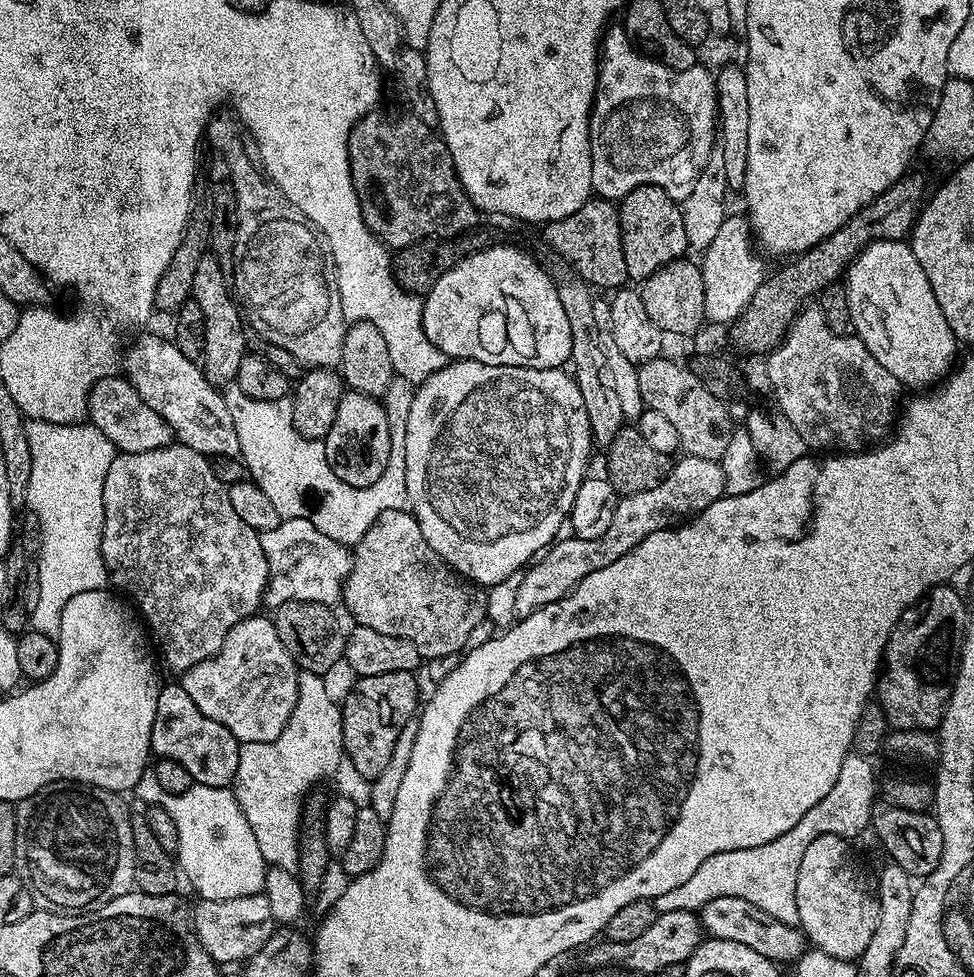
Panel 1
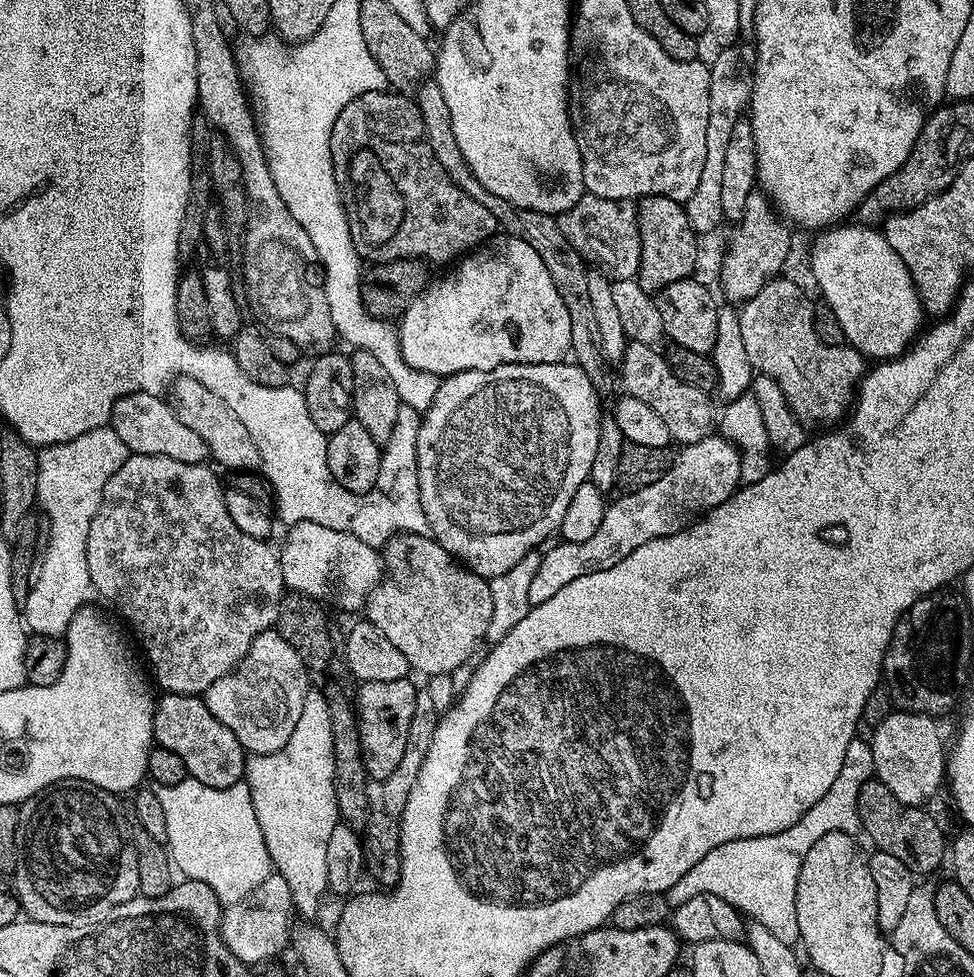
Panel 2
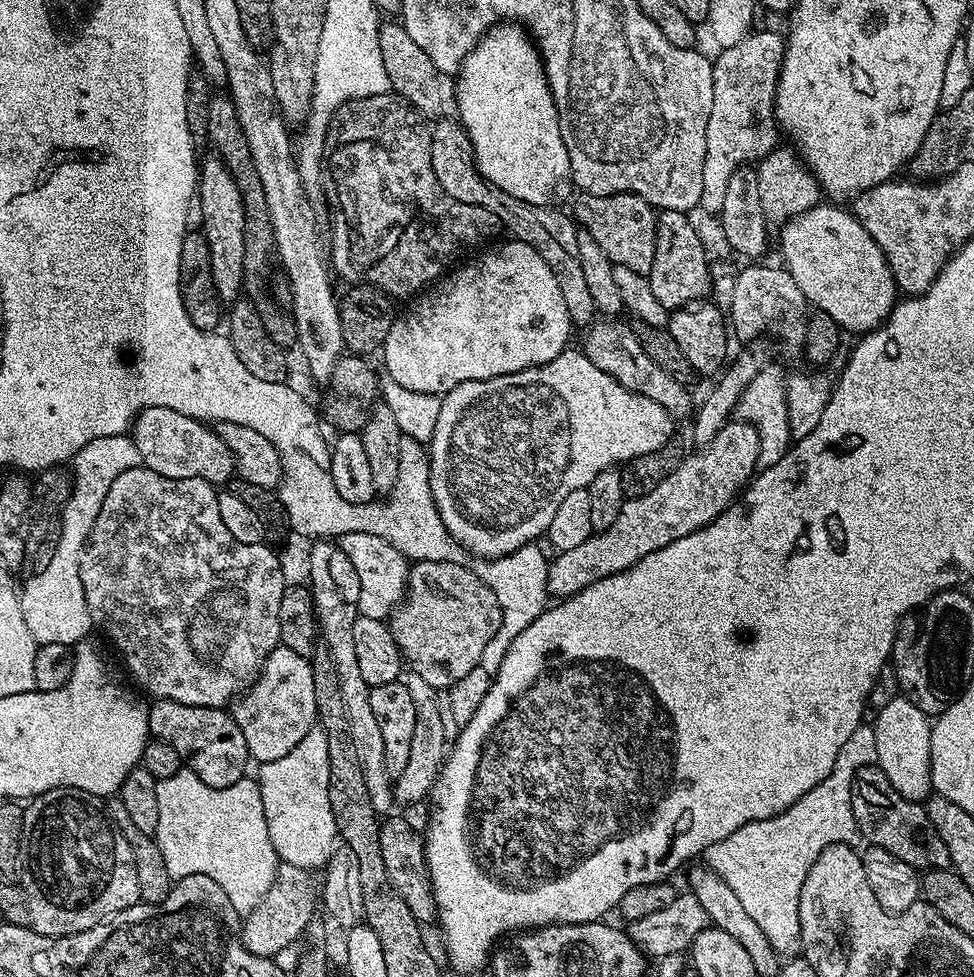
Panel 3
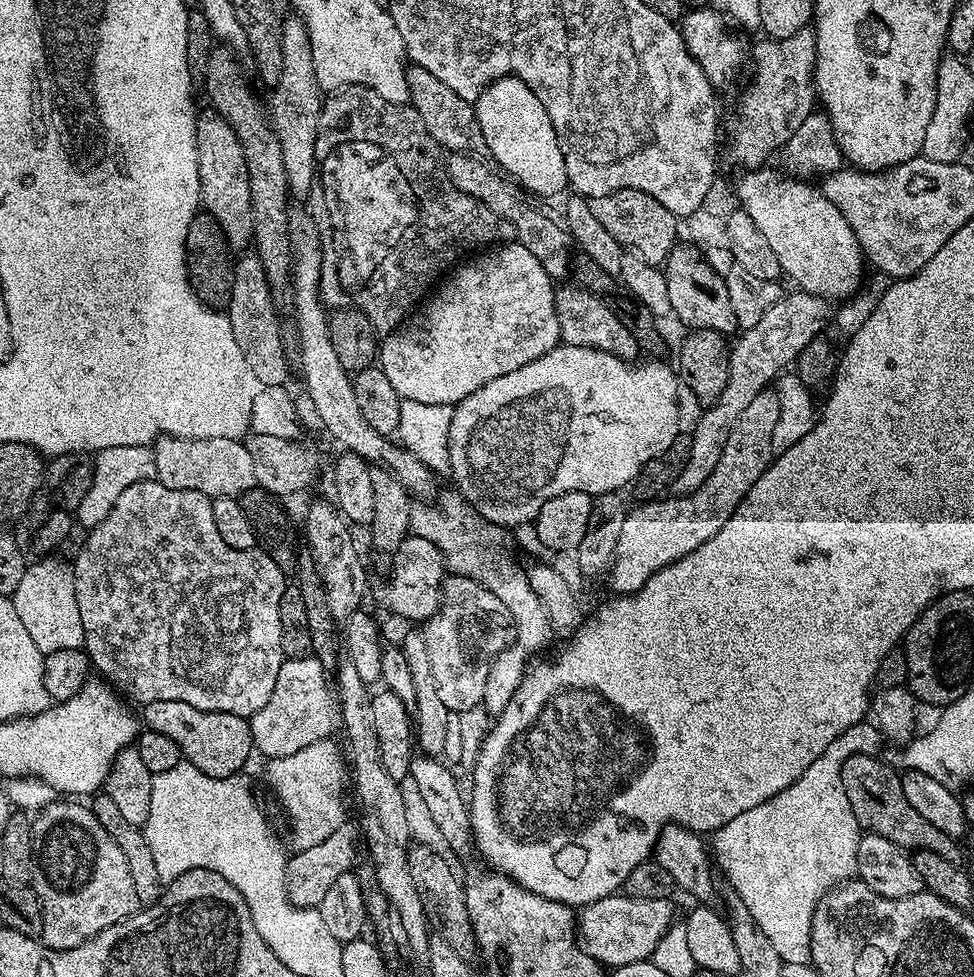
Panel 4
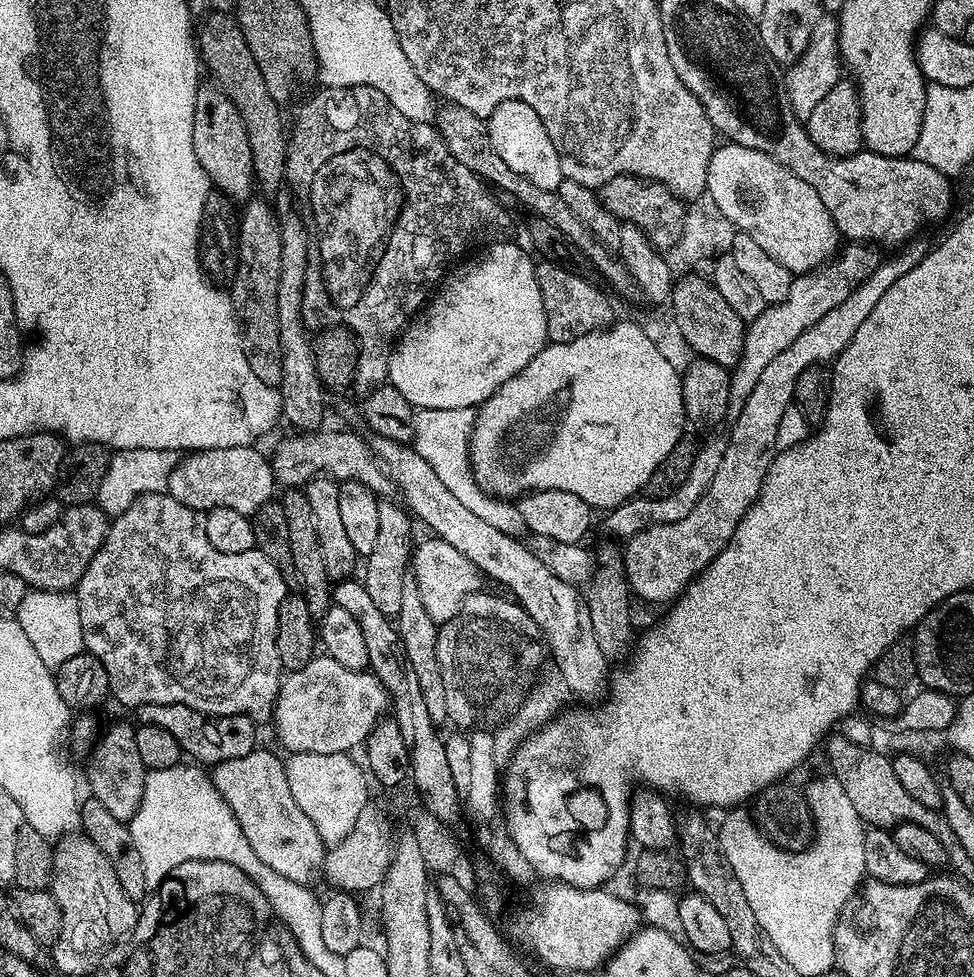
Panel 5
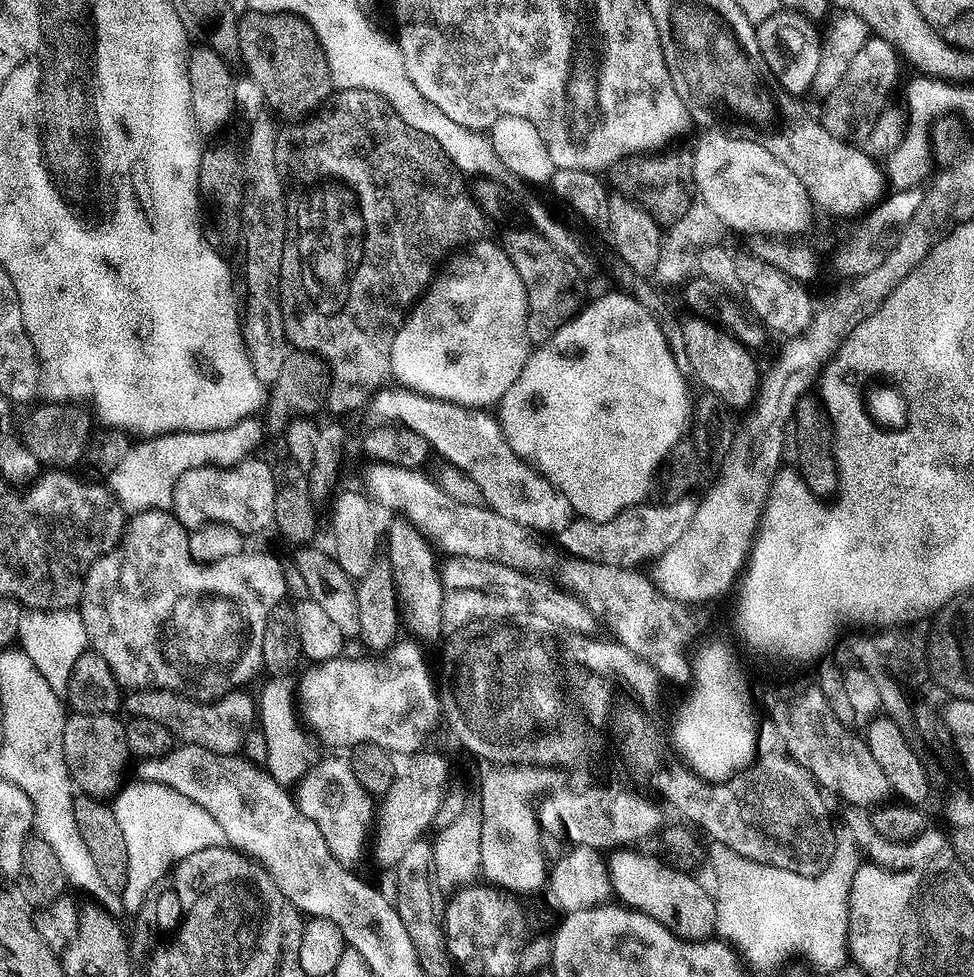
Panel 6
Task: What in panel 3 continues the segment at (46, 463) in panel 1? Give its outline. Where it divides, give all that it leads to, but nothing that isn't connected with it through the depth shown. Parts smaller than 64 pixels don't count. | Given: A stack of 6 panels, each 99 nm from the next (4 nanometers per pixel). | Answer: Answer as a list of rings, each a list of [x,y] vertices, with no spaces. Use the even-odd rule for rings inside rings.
[[[128,434],[94,438],[94,442],[86,442],[86,446],[82,446],[82,450],[78,450],[78,454],[70,461],[72,493],[58,515],[60,537],[44,569],[34,573],[25,584],[23,581],[20,588],[22,618],[26,618],[26,626],[37,645],[58,642],[75,646],[94,628],[92,612],[86,602],[86,590],[82,590],[82,574],[78,574],[80,551],[88,540],[90,530],[94,530],[94,522],[102,511],[102,502],[106,502],[106,494],[114,478],[126,470],[141,467],[143,462],[142,454],[138,454],[138,446]]]

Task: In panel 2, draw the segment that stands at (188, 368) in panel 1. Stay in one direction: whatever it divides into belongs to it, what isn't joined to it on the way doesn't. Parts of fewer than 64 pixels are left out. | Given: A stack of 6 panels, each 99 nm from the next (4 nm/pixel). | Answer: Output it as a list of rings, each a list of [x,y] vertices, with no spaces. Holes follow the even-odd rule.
[[[189,376],[179,377],[171,385],[170,403],[175,408],[178,418],[182,418],[182,423],[190,426],[202,442],[206,442],[209,457],[217,460],[224,470],[247,469],[256,470],[260,467],[260,455],[258,446],[254,446],[254,438],[250,438],[250,430],[242,426],[242,418],[226,406],[226,402],[214,395],[206,386]]]

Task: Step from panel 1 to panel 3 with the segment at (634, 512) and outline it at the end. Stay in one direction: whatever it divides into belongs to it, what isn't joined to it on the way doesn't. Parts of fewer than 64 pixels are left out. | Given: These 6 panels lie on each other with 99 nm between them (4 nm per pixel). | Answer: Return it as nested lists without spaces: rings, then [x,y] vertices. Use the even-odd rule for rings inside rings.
[[[733,419],[693,456],[685,455],[678,470],[654,486],[650,494],[625,499],[622,514],[606,530],[593,532],[582,546],[556,552],[548,565],[549,593],[556,598],[578,594],[586,586],[634,566],[646,554],[654,554],[654,550],[662,550],[662,546],[714,522],[748,487],[757,471],[758,452],[758,430],[746,421]]]

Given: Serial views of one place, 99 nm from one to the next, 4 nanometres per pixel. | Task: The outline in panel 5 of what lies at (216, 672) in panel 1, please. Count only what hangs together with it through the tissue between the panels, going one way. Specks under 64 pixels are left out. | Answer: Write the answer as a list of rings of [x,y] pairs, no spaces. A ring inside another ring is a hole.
[[[317,654],[313,656],[310,662],[306,662],[306,666],[302,666],[302,670],[294,670],[288,672],[281,679],[280,689],[276,695],[276,703],[274,705],[274,713],[276,712],[276,736],[280,739],[280,744],[285,748],[285,753],[291,754],[294,752],[309,752],[310,754],[338,754],[339,752],[348,754],[353,750],[359,749],[367,740],[370,730],[381,720],[381,718],[389,711],[390,701],[388,699],[388,691],[382,686],[382,682],[375,676],[371,670],[363,672],[355,672],[354,670],[346,670],[346,666],[338,666],[338,662],[334,662],[334,658]]]

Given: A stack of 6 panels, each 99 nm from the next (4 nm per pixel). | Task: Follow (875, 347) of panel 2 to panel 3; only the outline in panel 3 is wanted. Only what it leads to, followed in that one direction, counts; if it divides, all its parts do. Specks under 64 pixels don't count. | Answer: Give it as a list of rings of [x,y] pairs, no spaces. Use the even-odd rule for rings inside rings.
[[[821,202],[815,208],[783,221],[779,229],[780,252],[784,255],[782,264],[794,278],[794,282],[798,282],[798,290],[802,290],[805,300],[815,311],[830,314],[830,318],[834,318],[834,322],[838,322],[838,326],[845,333],[873,332],[888,319],[888,315],[898,303],[896,279],[878,242],[870,238],[870,234],[851,211],[844,209],[843,212],[840,208],[843,207],[832,202]]]

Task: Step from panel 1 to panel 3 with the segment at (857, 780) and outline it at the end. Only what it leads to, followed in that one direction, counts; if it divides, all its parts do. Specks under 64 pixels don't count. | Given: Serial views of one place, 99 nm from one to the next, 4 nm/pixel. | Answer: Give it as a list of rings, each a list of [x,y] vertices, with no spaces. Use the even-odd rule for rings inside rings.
[[[861,722],[846,738],[842,750],[838,750],[838,758],[834,762],[834,770],[814,786],[794,806],[777,816],[765,820],[751,820],[746,826],[734,830],[730,838],[722,838],[722,842],[714,842],[707,850],[706,864],[734,890],[735,897],[742,902],[751,918],[761,926],[766,938],[770,940],[775,951],[784,958],[799,957],[802,952],[802,930],[798,918],[798,902],[802,894],[802,882],[806,882],[806,874],[810,866],[822,854],[822,850],[829,844],[852,844],[857,839],[858,833],[854,822],[854,810],[850,806],[850,790],[854,782],[854,774],[868,764],[876,764],[878,758],[877,739],[873,725]]]

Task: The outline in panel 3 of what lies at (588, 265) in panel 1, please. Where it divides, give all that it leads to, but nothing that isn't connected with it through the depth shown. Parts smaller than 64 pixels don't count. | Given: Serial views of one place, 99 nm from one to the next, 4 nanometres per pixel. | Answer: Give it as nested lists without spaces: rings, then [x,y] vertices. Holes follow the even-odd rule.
[[[580,192],[571,201],[570,215],[577,225],[606,250],[613,264],[638,270],[638,274],[648,275],[650,266],[654,266],[656,253],[656,217],[657,209],[647,204],[642,197],[629,192],[619,192],[609,196],[599,196],[589,192]]]

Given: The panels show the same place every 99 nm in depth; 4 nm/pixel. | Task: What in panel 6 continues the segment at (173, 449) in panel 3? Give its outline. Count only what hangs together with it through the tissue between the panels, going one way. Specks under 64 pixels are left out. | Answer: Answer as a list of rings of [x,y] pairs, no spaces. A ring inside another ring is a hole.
[[[245,458],[231,466],[209,466],[186,470],[174,486],[171,511],[184,528],[195,530],[204,524],[229,524],[251,534],[274,524],[277,473],[264,460]]]

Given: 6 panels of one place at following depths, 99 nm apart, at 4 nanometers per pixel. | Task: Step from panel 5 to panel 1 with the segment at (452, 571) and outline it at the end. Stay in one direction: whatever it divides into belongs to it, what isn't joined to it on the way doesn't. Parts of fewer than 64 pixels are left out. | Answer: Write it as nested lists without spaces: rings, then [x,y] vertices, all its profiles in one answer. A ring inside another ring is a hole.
[[[302,518],[281,519],[279,526],[274,530],[260,533],[260,545],[268,567],[268,589],[264,592],[264,604],[270,606],[269,609],[281,608],[291,600],[318,602],[329,606],[341,603],[344,583],[352,569],[352,552],[345,545],[334,542],[334,538],[326,538],[322,530],[318,530],[309,520]]]

